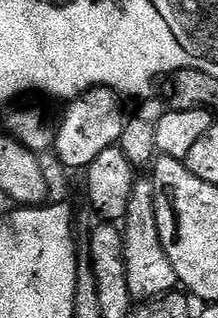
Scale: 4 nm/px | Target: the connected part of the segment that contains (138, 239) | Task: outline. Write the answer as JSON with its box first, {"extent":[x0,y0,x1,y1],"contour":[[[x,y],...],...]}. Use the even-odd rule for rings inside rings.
{"extent":[122,179,177,302],"contour":[[[137,179],[134,194],[130,198],[130,210],[122,221],[124,233],[124,261],[128,270],[128,285],[133,301],[144,302],[149,298],[159,298],[177,291],[176,271],[162,246],[162,238],[158,234],[158,218],[156,217],[156,199],[151,179]]]}

